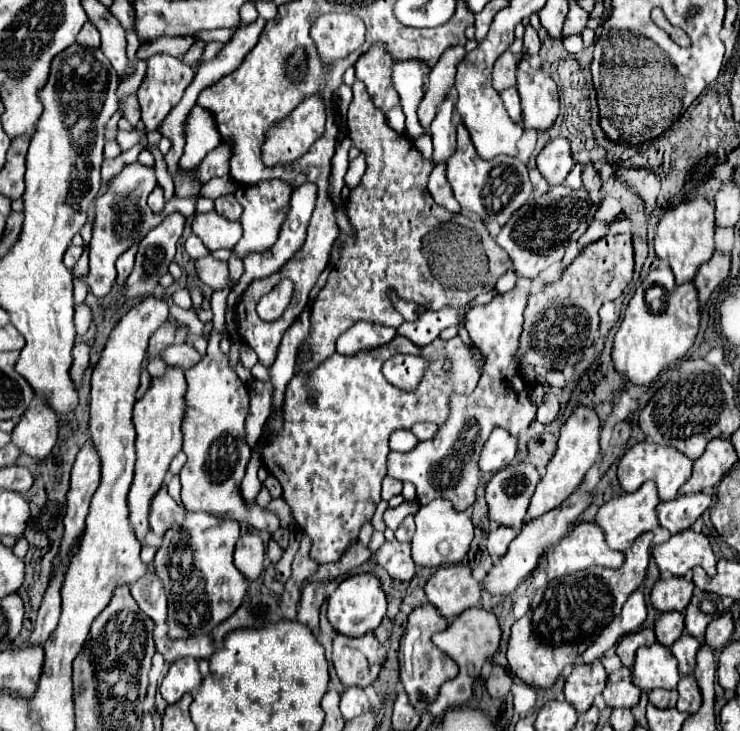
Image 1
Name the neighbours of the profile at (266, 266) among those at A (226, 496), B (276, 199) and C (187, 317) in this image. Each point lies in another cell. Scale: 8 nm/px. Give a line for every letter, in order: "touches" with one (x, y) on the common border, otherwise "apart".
A: touches (228, 296)
B: touches (278, 230)
C: apart

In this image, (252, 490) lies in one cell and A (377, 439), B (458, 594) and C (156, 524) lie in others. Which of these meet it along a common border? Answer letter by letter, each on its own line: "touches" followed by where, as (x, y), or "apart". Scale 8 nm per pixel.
A: touches (259, 456)
B: apart
C: apart

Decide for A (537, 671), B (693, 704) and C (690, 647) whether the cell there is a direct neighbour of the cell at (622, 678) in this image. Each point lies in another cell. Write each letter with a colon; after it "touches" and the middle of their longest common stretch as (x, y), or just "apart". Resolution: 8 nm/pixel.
A: apart
B: apart
C: apart

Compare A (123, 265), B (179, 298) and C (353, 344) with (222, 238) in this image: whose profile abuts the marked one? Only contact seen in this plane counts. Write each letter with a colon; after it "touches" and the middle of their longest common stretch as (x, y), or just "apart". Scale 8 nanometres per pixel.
A: apart
B: apart
C: apart

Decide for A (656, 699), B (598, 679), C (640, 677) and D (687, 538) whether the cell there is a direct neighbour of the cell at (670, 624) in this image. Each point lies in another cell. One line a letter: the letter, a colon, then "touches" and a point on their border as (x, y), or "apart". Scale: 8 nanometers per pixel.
A: apart
B: apart
C: touches (663, 645)
D: apart

